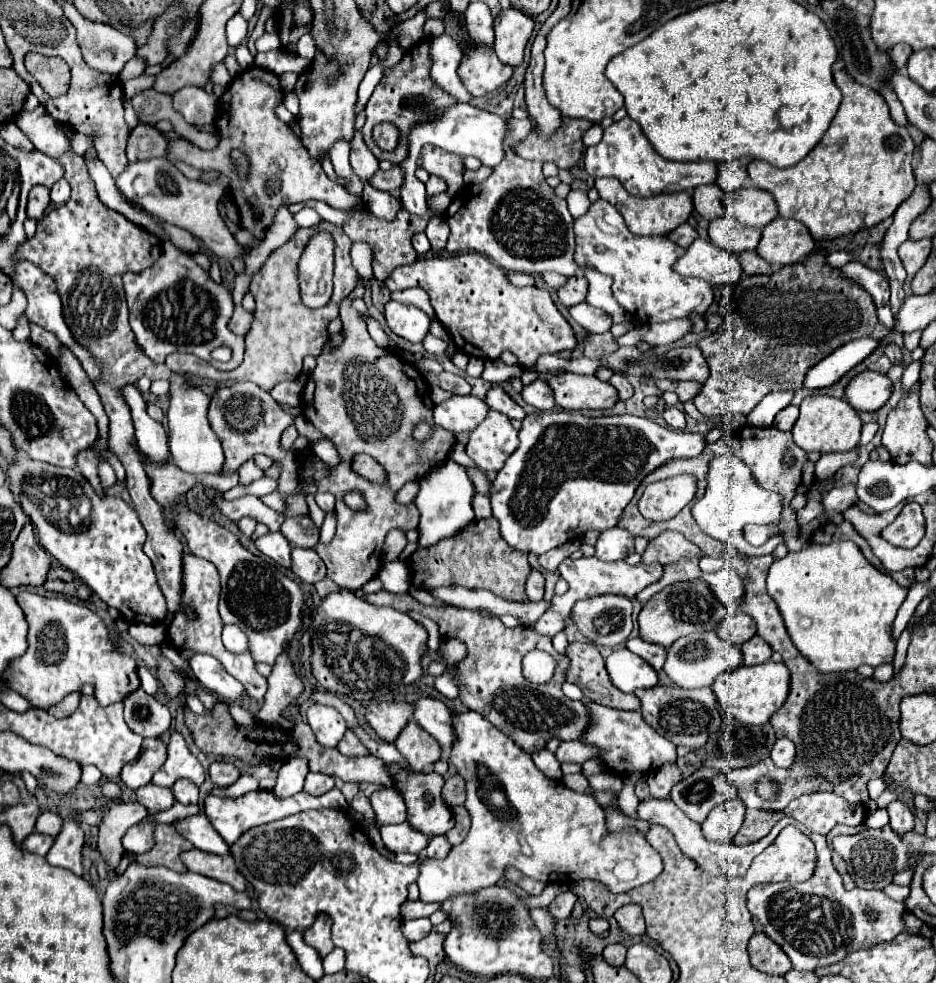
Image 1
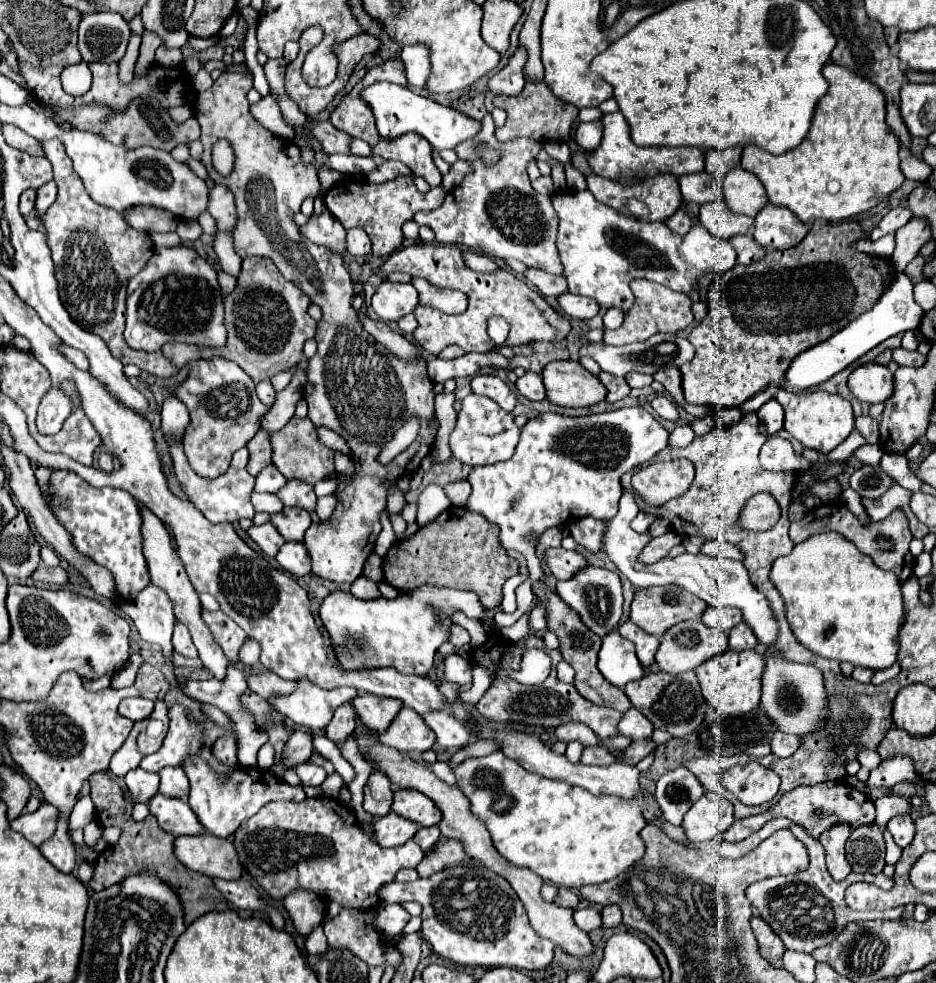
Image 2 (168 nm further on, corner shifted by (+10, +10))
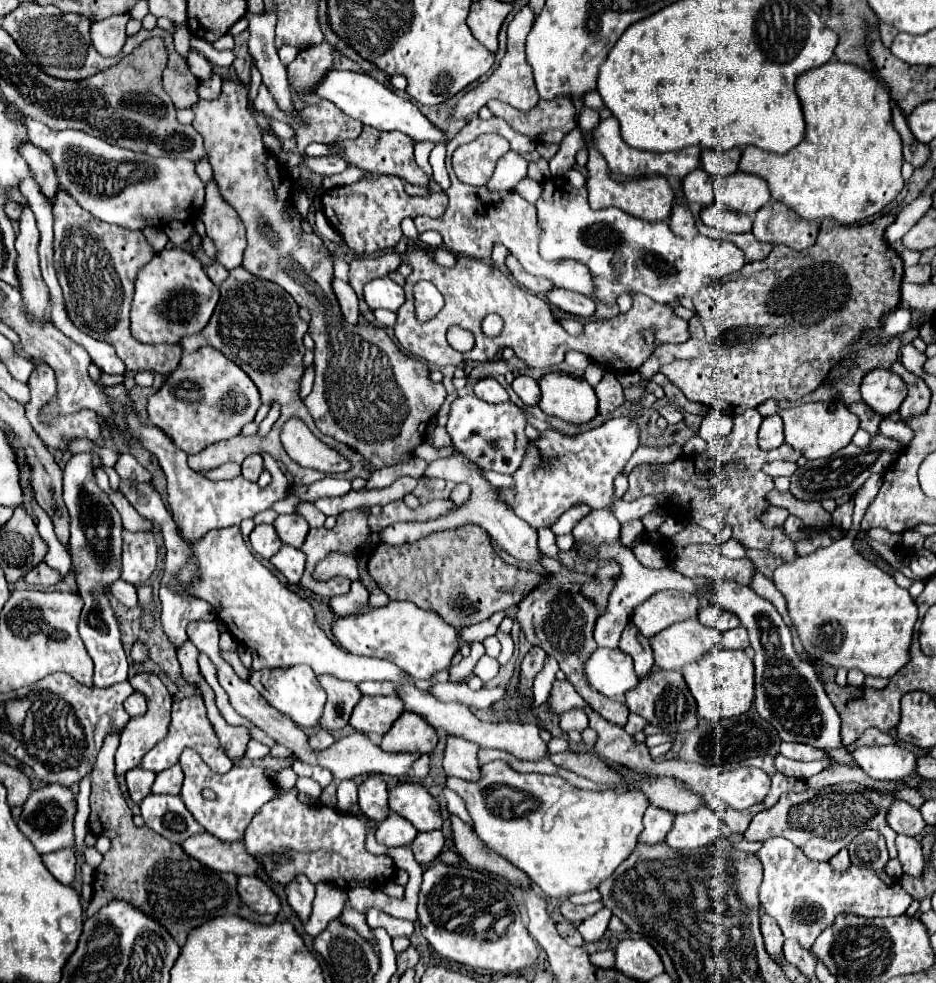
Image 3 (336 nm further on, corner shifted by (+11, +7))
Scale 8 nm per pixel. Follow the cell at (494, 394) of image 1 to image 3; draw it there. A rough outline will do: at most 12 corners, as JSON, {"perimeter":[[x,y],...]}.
{"perimeter":[[487,377],[475,383],[475,395],[487,403],[509,401],[499,381]]}

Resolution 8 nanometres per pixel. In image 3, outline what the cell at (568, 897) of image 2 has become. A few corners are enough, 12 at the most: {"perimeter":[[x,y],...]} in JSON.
{"perimeter":[[601,901],[591,905],[561,903],[561,915],[571,923],[581,923],[595,915]]}

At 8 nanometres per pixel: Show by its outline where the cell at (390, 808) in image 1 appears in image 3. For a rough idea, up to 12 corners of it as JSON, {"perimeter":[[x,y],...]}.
{"perimeter":[[379,775],[359,785],[357,805],[375,823],[389,815],[387,785]]}

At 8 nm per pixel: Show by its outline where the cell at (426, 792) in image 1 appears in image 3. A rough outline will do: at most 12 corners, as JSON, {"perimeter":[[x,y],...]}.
{"perimeter":[[419,783],[389,791],[389,809],[417,831],[441,829],[437,799]]}

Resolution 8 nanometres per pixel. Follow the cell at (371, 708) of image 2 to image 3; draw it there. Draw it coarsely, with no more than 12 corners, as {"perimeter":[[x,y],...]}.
{"perimeter":[[397,695],[363,697],[351,727],[385,735],[405,711]]}

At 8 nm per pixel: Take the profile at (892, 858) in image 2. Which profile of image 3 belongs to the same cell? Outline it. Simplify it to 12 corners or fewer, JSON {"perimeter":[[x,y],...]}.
{"perimeter":[[843,783],[783,793],[747,841],[785,837],[829,861],[875,829],[897,857],[893,795]]}

